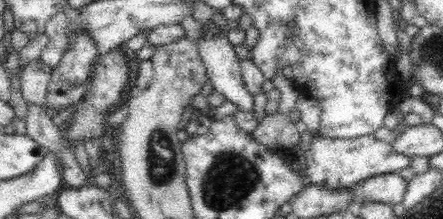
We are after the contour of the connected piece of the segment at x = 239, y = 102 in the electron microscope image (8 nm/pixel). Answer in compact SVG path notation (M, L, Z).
M204 31L205 39L197 42L197 47L215 93L232 102L236 110L251 114L255 110L254 95L243 85L241 63L235 57L234 46L225 35L215 39Z

